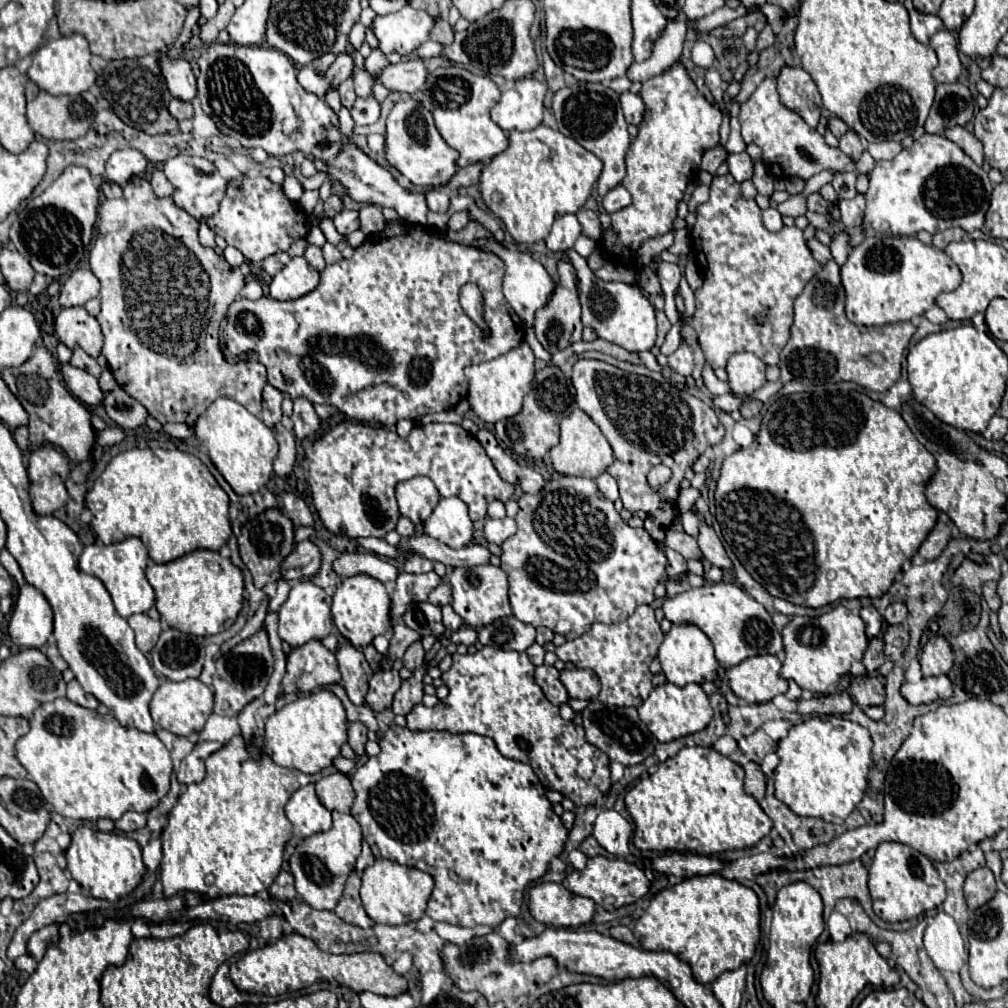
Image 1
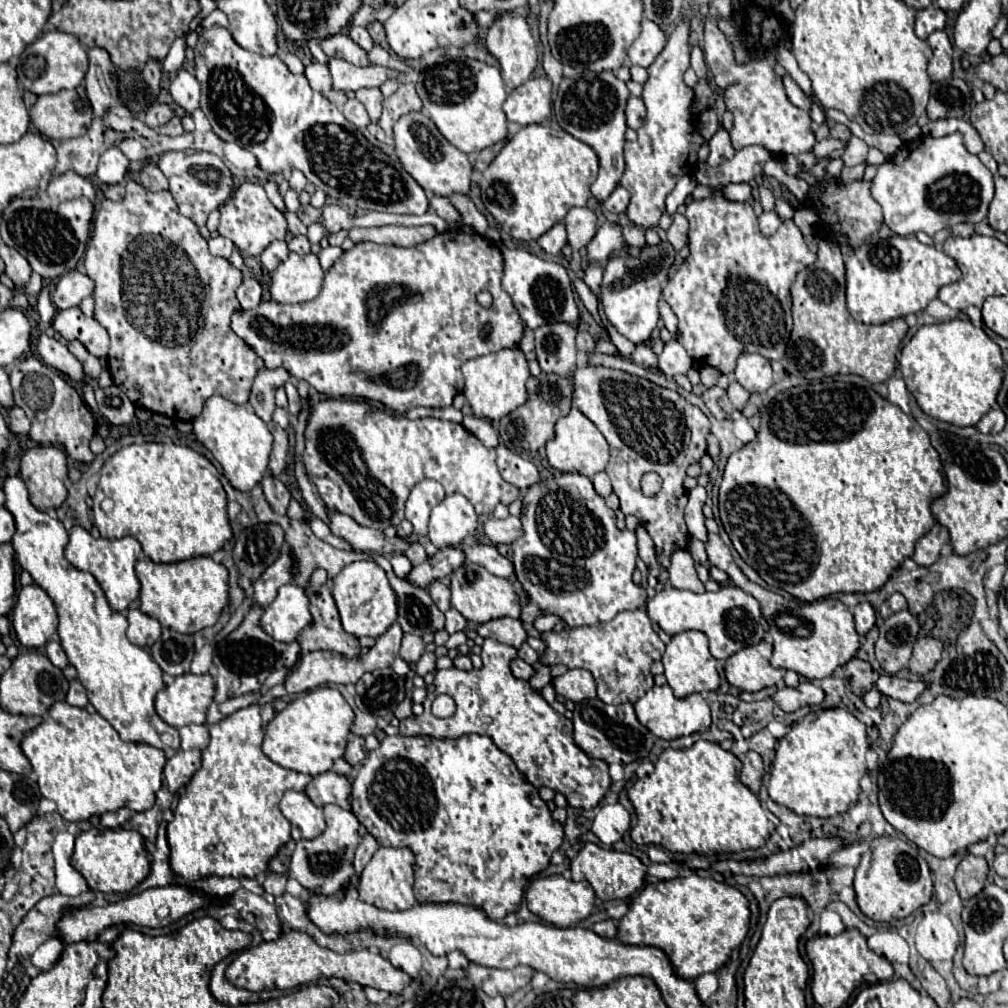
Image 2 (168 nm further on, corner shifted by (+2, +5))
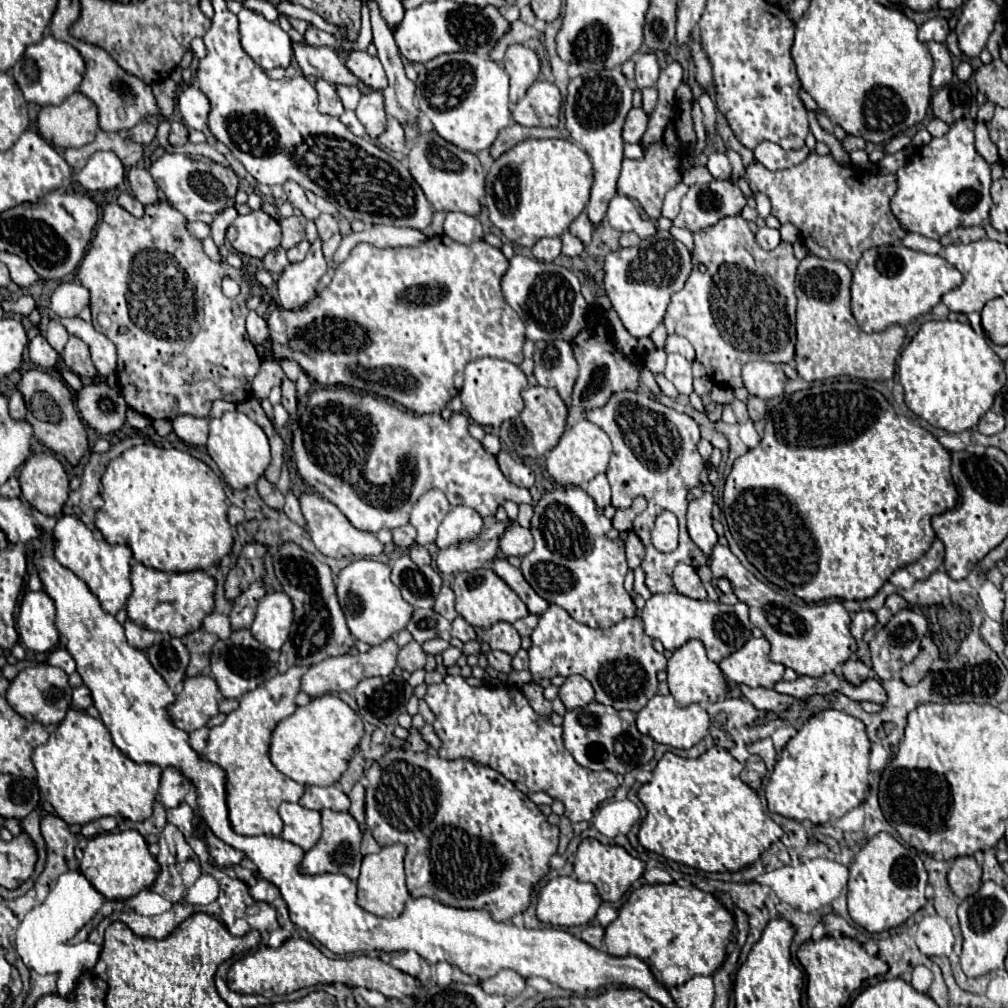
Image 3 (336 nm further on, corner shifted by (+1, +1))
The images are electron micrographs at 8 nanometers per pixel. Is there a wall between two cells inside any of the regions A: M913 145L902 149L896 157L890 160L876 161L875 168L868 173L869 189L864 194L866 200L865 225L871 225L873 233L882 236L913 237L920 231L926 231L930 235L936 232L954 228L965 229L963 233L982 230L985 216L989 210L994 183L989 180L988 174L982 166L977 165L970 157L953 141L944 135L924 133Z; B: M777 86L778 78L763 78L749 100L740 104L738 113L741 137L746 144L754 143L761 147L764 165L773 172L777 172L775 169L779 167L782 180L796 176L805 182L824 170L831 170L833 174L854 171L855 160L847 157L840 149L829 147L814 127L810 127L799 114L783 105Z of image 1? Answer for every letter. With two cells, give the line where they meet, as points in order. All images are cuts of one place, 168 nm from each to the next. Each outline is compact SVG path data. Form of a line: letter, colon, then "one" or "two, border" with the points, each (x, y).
A: one
B: one

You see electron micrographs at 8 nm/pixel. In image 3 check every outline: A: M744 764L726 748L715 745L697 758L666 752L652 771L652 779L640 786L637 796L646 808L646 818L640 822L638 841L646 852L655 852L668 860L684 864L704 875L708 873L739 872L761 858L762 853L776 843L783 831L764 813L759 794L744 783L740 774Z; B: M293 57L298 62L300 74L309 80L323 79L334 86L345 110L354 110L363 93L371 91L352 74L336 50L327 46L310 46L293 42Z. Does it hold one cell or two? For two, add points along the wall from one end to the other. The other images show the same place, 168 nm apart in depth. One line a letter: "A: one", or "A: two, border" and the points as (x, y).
A: one
B: two, border (333, 85), (335, 83), (355, 85), (363, 92)

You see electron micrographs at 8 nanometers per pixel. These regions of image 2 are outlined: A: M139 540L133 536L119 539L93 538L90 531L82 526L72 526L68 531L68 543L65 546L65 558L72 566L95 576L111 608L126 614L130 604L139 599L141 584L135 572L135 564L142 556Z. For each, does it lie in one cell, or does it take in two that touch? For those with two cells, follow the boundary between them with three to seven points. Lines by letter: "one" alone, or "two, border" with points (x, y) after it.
A: one

